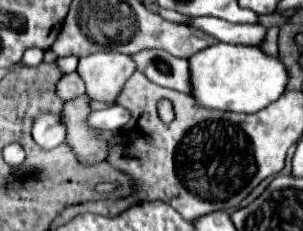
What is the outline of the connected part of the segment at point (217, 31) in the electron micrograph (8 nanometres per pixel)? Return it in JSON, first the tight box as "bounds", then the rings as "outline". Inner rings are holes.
{"bounds":[187,17,265,45],"outline":[[[191,17],[187,25],[231,45],[259,45],[265,37],[265,29],[261,25],[231,25],[217,17]]]}

